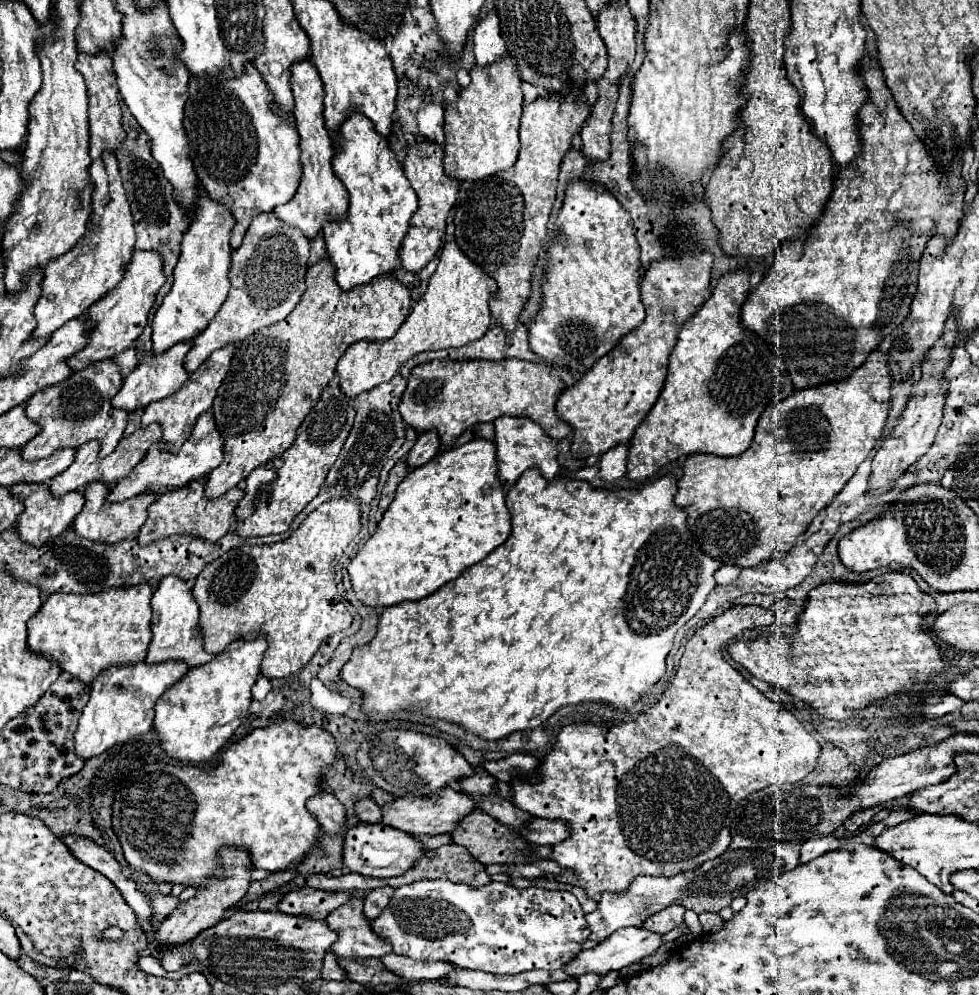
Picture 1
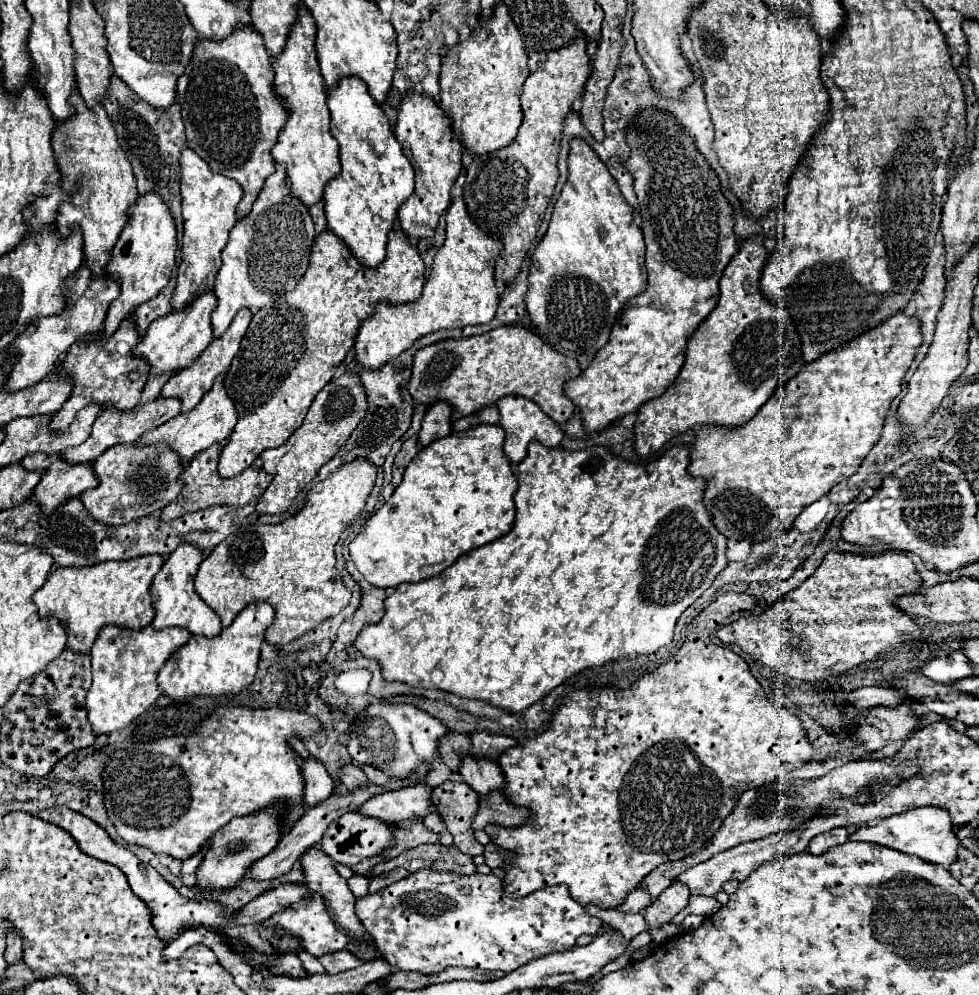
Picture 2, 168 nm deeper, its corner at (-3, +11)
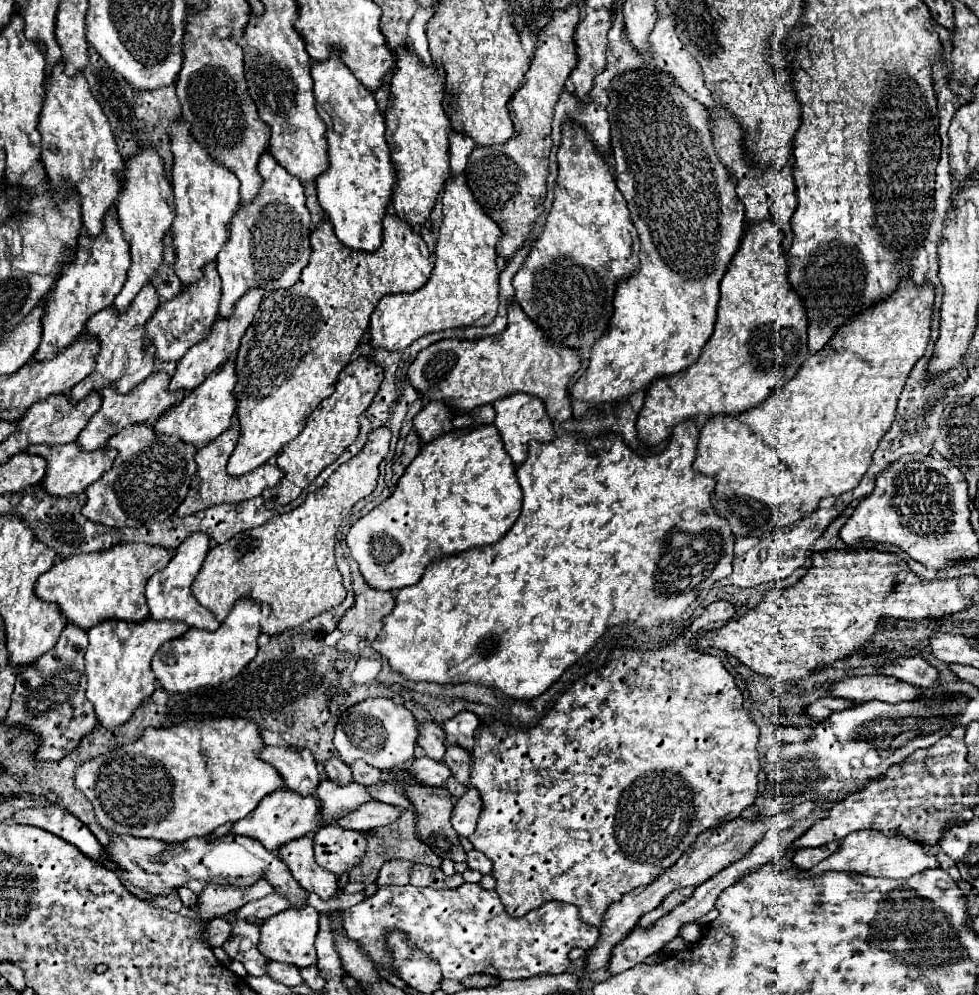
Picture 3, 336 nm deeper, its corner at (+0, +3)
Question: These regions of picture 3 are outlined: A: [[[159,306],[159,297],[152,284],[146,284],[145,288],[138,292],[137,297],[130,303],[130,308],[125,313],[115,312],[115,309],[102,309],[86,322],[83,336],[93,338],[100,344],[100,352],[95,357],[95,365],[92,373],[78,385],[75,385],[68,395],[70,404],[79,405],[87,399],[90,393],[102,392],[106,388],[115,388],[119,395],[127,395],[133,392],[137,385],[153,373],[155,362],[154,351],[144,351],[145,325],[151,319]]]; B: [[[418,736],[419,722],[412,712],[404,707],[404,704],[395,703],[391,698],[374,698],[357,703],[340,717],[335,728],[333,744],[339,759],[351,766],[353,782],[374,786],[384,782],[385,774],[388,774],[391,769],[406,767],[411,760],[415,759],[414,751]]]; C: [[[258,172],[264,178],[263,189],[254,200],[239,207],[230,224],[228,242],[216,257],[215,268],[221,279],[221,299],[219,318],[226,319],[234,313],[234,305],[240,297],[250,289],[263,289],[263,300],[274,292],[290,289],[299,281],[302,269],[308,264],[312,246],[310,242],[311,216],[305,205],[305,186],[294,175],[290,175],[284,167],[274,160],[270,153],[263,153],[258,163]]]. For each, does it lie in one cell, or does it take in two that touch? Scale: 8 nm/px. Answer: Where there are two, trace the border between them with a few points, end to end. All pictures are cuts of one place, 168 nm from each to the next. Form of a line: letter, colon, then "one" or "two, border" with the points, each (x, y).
A: one
B: two, border (351, 766), (356, 760), (360, 759), (379, 769), (384, 774)
C: one

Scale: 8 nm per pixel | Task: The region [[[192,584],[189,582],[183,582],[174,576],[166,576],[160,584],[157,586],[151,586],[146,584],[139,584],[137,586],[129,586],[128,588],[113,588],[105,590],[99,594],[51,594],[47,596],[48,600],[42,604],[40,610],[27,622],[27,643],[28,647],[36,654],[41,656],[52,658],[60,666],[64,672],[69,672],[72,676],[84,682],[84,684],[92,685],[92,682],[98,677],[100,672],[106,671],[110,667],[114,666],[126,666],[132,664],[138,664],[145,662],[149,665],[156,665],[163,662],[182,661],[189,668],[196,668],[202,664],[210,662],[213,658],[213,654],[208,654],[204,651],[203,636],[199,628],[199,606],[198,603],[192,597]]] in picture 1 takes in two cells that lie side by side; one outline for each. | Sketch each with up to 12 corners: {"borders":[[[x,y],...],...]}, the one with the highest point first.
{"borders":[[[191,583],[154,586],[145,658],[196,668],[204,651]],[[154,586],[51,594],[28,647],[92,685],[145,662]]]}

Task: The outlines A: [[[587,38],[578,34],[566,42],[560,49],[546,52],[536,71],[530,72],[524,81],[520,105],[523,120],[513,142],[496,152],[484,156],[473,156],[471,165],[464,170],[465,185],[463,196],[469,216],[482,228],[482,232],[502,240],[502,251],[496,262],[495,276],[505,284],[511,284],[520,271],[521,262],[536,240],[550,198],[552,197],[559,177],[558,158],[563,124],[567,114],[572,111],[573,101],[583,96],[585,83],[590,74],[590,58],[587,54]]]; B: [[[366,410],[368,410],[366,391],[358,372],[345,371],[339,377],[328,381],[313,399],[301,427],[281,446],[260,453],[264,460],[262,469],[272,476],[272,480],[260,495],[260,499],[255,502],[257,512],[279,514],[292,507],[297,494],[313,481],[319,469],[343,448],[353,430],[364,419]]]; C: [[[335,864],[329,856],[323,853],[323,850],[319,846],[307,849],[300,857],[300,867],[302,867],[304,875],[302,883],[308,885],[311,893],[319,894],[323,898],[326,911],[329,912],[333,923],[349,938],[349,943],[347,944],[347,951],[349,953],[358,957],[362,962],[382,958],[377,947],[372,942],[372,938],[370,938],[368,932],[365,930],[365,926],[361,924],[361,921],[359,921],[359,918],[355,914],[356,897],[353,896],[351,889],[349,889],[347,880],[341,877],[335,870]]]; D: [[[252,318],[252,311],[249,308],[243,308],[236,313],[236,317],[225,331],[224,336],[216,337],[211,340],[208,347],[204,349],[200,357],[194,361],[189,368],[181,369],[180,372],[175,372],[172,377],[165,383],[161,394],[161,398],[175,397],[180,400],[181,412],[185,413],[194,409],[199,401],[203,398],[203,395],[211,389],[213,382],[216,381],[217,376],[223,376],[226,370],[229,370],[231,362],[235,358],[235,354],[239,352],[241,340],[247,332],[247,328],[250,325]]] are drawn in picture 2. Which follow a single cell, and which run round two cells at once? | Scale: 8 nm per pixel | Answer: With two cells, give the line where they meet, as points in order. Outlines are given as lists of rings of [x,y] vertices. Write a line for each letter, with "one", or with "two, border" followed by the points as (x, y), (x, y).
A: one
B: one
C: one
D: one

